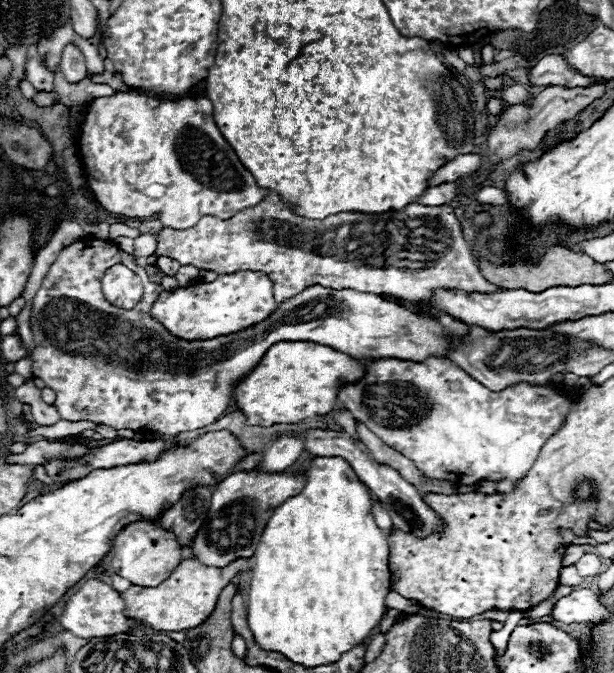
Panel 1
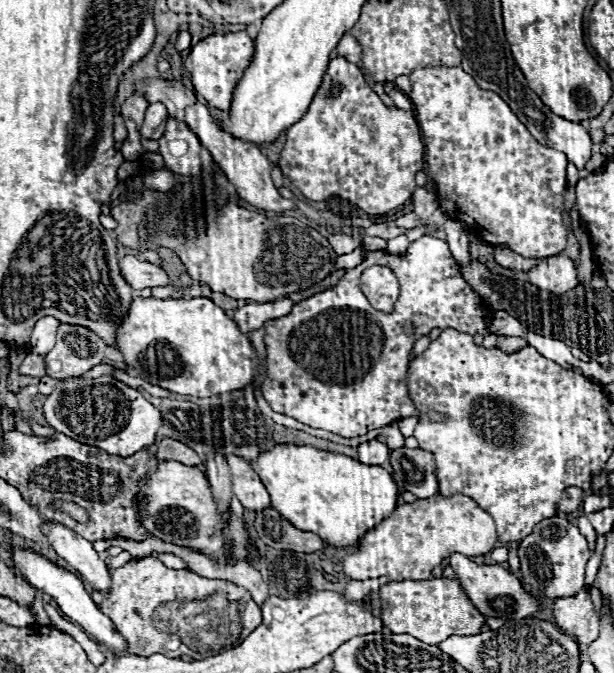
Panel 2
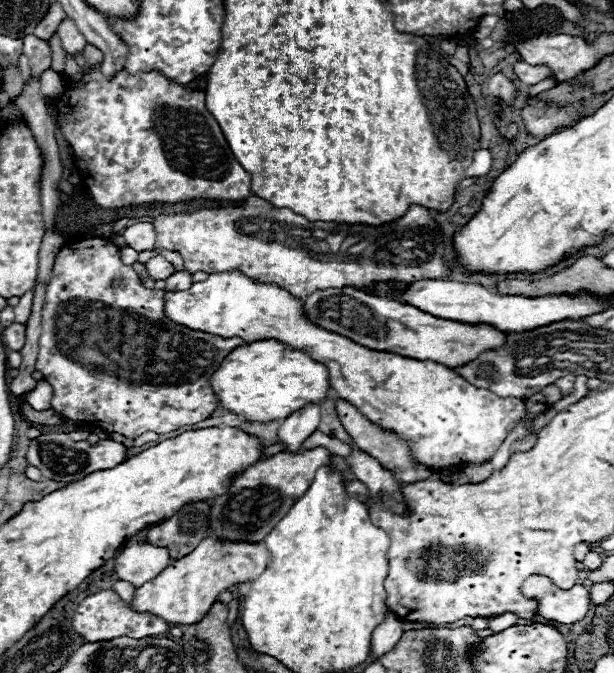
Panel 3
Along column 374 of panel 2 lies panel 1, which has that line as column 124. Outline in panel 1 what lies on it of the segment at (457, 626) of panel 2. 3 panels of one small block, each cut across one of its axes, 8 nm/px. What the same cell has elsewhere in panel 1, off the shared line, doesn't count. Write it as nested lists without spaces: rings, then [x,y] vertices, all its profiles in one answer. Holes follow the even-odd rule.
[[[182,560],[180,566],[156,588],[144,588],[132,584],[128,590],[122,592],[122,598],[126,600],[126,616],[132,620],[138,620],[142,626],[152,630],[166,630],[166,632],[178,632],[178,630],[190,630],[202,624],[216,608],[218,596],[232,582],[232,578],[238,572],[244,572],[250,568],[250,560],[236,560],[224,568],[204,566],[198,560]]]

